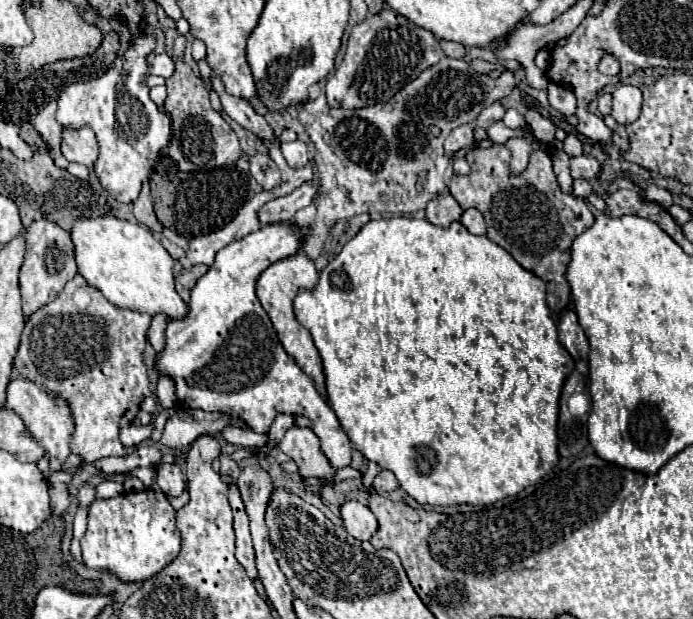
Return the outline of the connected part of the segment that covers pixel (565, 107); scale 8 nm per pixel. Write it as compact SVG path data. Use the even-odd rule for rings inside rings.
M549 84L549 102L563 116L575 114L575 94L571 90L559 88L557 84Z

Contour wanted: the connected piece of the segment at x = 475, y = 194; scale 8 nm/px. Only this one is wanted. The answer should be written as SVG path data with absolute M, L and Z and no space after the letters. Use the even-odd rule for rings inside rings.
M493 144L491 148L475 148L467 156L471 166L469 176L453 176L449 184L451 196L461 208L477 208L487 222L487 236L501 244L527 270L535 272L547 284L547 304L553 314L569 306L569 282L565 270L571 260L571 244L593 224L589 206L577 196L565 196L553 172L553 156L549 150L537 148L531 154L529 166L521 176L509 170L509 148Z

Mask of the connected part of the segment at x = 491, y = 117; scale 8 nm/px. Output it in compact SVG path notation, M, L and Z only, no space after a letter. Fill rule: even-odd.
M495 102L495 104L491 104L491 106L487 106L481 114L479 114L479 118L477 118L477 126L479 128L489 128L493 122L497 122L497 120L501 120L503 118L503 114L505 114L505 106L501 104L501 102Z

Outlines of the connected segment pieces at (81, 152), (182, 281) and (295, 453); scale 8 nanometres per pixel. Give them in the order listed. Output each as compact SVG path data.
M89 128L81 130L63 130L63 142L61 142L61 154L69 162L77 162L93 170L93 164L99 156L99 144L97 138Z
M199 264L199 266L193 266L177 274L177 278L175 278L175 288L177 288L177 292L181 294L181 298L183 298L185 302L189 302L191 288L195 286L195 282L197 282L205 272L207 272L207 266Z
M289 428L285 436L277 442L295 464L299 466L299 476L303 480L317 478L323 480L325 486L335 486L335 468L329 464L327 456L319 448L319 440L311 428Z

